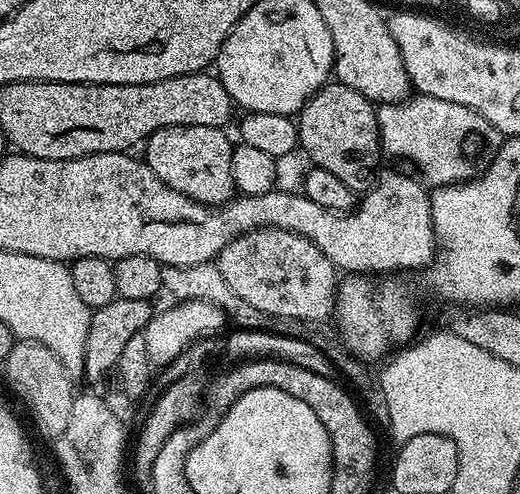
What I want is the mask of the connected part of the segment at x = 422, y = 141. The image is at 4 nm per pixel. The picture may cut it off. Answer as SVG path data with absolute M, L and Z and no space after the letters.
M419 93L402 103L379 104L376 134L380 136L380 150L385 156L395 160L399 155L412 155L420 163L419 178L432 189L475 178L492 164L502 142L500 132L486 117L474 113L474 109Z

